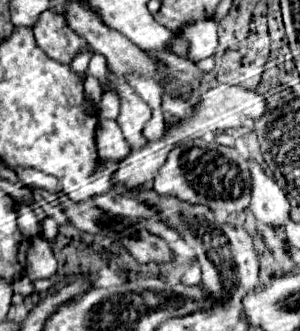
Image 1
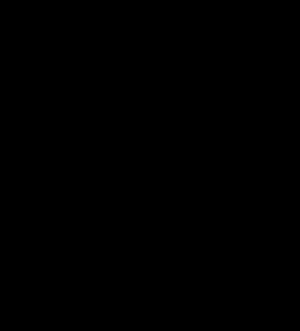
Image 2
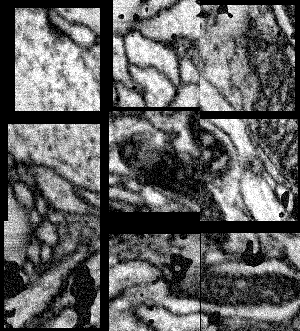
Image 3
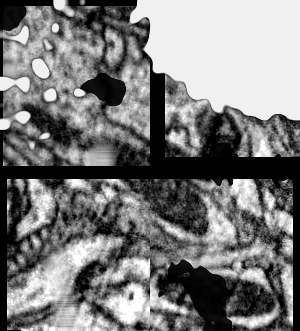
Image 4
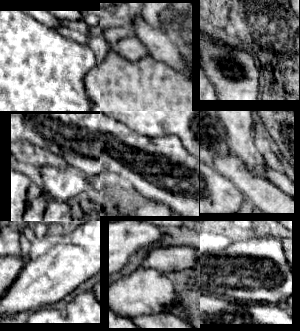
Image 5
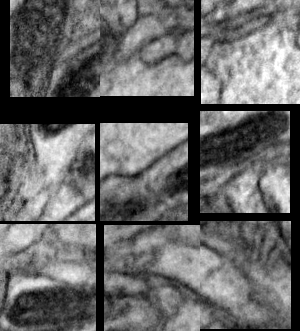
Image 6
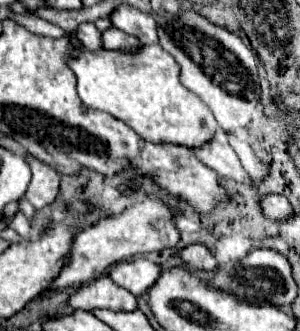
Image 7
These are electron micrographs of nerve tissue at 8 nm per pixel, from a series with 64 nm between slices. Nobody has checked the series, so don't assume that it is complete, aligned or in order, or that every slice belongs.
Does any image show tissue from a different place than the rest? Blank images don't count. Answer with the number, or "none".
none

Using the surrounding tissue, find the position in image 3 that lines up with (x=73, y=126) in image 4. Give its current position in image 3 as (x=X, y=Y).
(x=75, y=146)

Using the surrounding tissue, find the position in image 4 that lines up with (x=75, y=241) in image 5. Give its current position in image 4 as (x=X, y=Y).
(x=67, y=251)

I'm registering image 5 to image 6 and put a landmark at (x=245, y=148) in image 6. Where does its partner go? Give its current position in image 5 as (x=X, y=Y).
(x=54, y=142)

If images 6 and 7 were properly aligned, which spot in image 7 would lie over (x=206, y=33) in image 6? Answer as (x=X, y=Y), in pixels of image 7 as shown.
(x=89, y=21)

